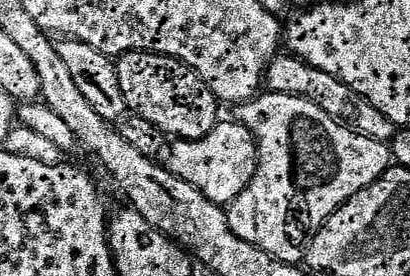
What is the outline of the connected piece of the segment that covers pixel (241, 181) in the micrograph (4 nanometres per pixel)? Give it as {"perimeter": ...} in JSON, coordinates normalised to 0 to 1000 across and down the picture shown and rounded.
{"perimeter":[[[544,435],[498,504],[427,507],[415,540],[410,609],[478,678],[517,736],[556,750],[610,674],[629,616],[629,525],[598,453]]]}

